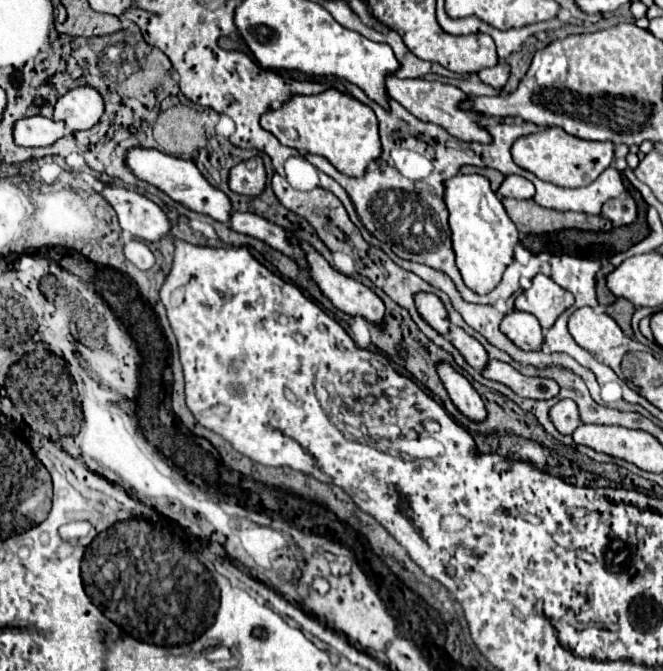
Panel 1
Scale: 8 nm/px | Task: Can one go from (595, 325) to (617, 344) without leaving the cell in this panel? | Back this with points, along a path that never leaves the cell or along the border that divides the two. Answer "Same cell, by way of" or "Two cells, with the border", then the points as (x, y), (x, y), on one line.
Same cell, by way of (609, 329)

